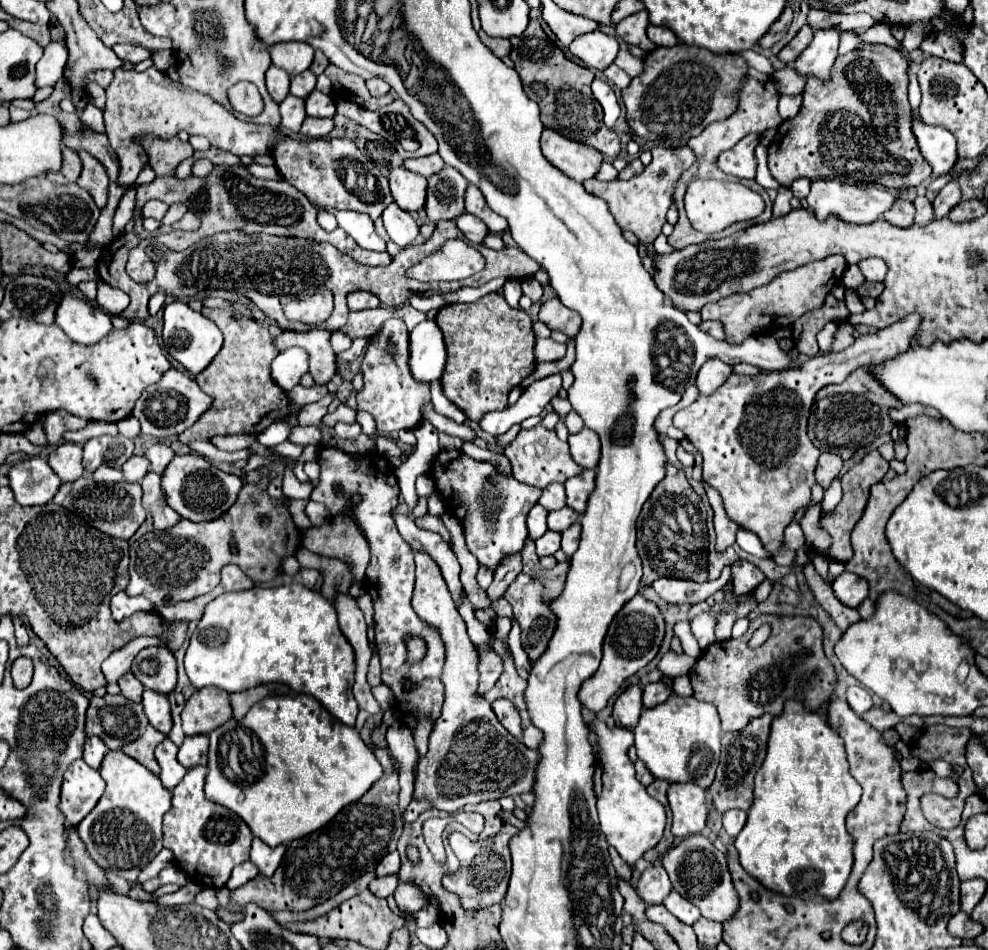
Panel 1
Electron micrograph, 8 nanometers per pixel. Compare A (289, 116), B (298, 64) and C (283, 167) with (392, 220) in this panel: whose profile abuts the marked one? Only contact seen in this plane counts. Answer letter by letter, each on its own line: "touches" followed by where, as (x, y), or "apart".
A: apart
B: apart
C: touches (385, 207)

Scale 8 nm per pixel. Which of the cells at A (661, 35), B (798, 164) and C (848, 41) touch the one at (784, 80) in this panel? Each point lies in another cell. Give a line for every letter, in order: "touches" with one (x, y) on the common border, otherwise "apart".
A: apart
B: touches (804, 87)
C: apart

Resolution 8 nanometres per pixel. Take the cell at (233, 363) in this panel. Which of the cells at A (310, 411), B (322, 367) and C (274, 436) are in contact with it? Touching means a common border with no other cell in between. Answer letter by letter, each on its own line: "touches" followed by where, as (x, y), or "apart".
A: touches (297, 416)
B: touches (275, 345)
C: touches (273, 424)

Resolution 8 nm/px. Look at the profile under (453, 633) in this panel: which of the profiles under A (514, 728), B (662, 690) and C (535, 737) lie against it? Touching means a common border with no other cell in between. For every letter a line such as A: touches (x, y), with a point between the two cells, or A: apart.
A: touches (501, 723)
B: apart
C: touches (526, 745)

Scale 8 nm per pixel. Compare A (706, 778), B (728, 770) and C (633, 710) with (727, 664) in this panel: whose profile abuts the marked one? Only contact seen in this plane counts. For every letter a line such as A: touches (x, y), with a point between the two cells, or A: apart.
A: touches (714, 706)
B: touches (748, 723)
C: apart

